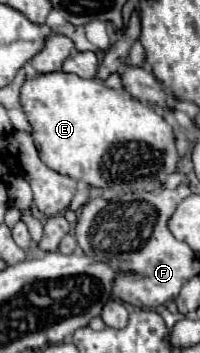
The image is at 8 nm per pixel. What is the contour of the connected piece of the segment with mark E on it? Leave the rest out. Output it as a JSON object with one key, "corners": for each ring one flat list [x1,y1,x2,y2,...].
{"corners":[[46,73,38,79,28,79,22,85,22,107,32,123,32,137,38,147,42,161,76,181,84,181,90,187,100,189,120,189,122,183,130,183,136,179,160,181,164,183,170,173,178,171,180,155,176,149,174,127,158,115,150,105,130,97,126,91,116,91,98,83,96,79,82,79,70,73]]}

